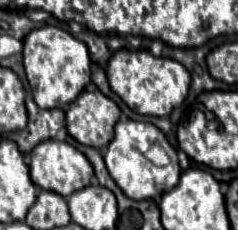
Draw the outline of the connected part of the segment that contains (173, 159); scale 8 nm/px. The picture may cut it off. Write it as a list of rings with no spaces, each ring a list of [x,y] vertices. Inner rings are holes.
[[[118,121],[116,123],[116,135],[110,141],[108,149],[104,149],[104,161],[108,167],[108,173],[116,181],[116,185],[124,191],[126,197],[132,197],[134,201],[142,199],[160,199],[160,195],[168,193],[168,189],[176,187],[176,181],[180,179],[180,165],[174,147],[168,143],[168,139],[162,135],[158,127],[144,121]],[[154,143],[160,143],[170,157],[170,165],[156,167],[152,161],[146,159],[144,151],[148,151]]]

